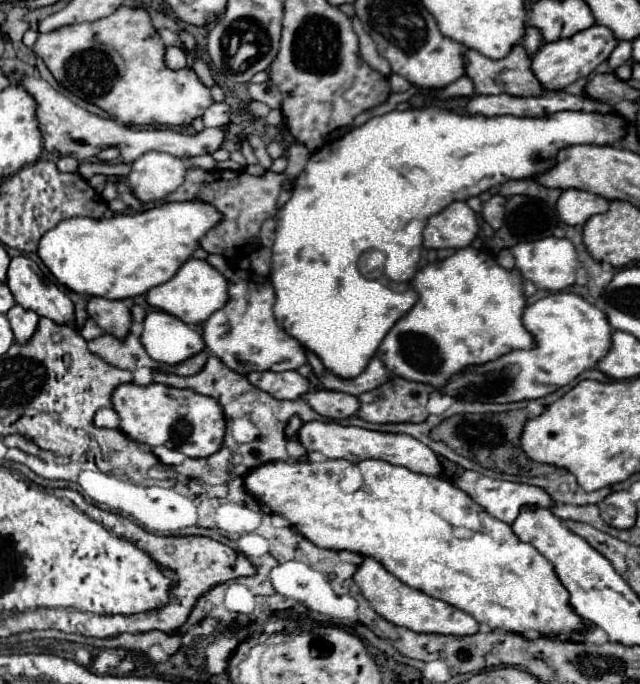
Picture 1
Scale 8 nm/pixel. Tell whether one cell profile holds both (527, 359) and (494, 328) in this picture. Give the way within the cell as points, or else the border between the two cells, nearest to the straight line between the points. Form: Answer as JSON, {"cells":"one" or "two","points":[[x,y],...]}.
{"cells":"two","points":[[461,372],[467,366],[496,360],[499,356],[508,354],[511,350],[534,347],[534,338],[522,323],[522,315],[526,305]]}

